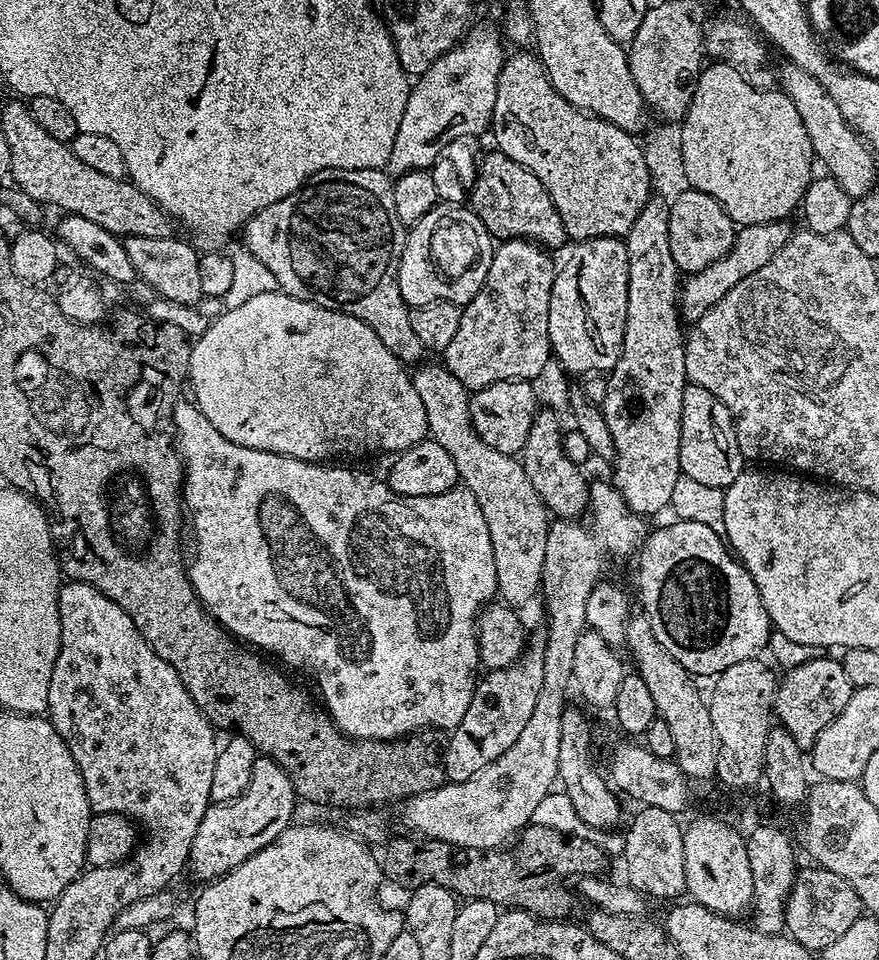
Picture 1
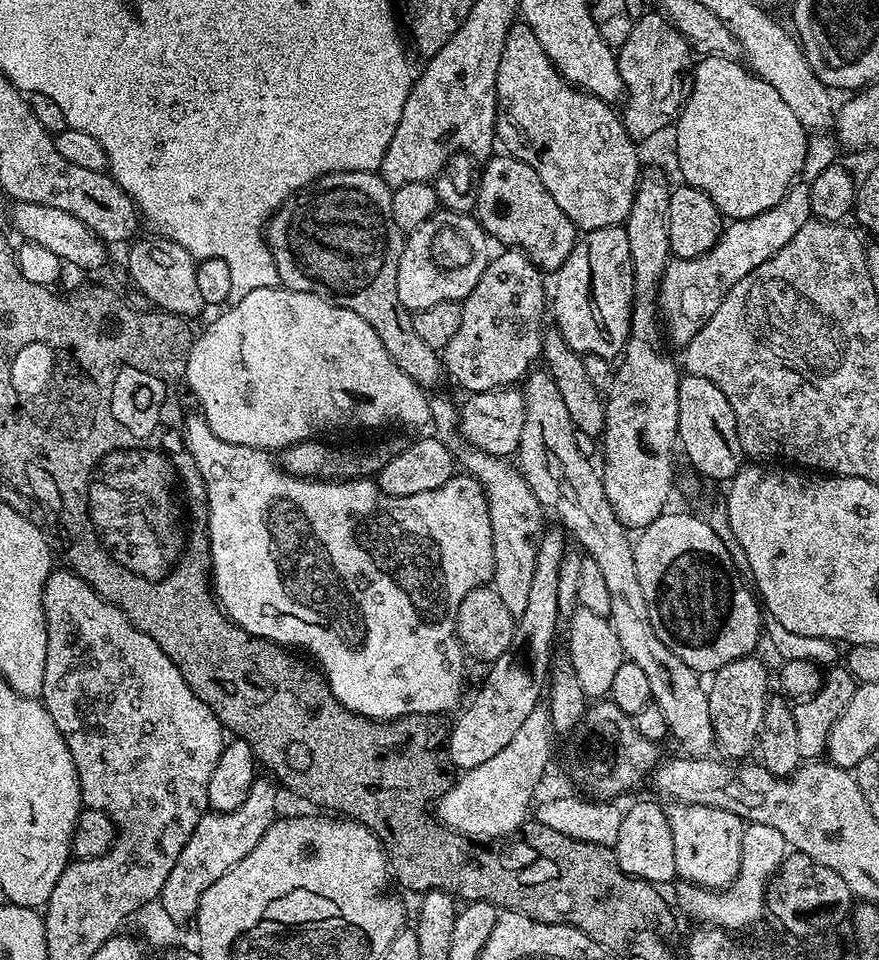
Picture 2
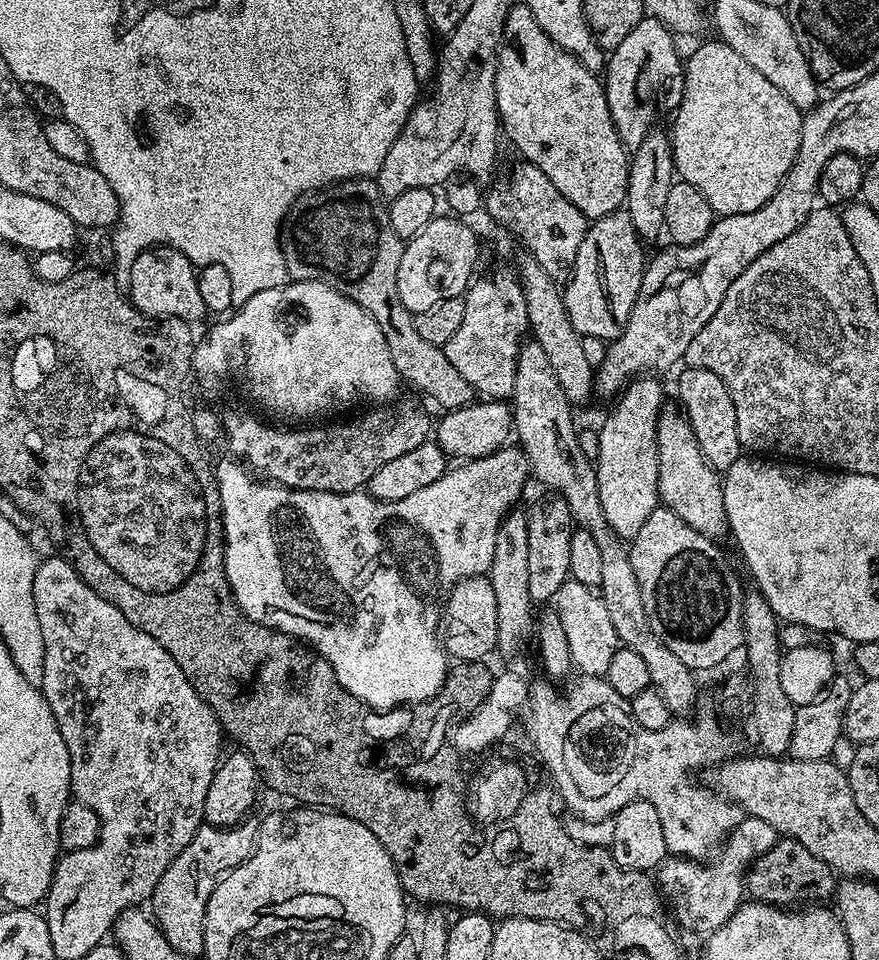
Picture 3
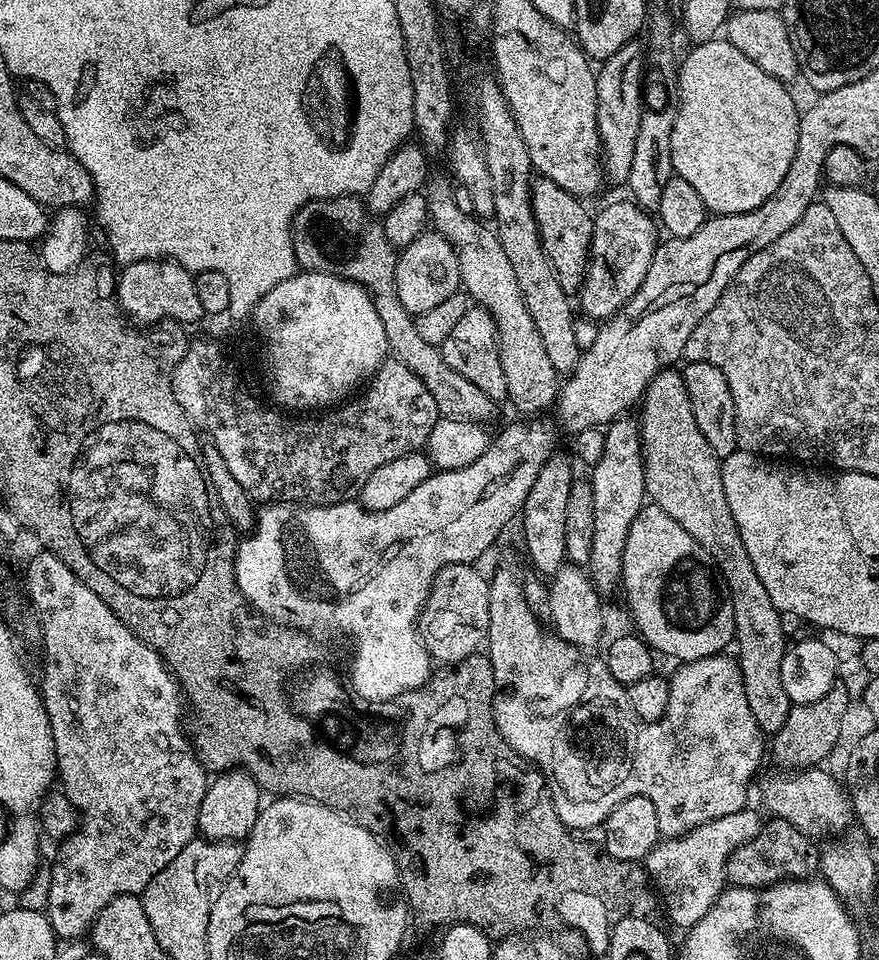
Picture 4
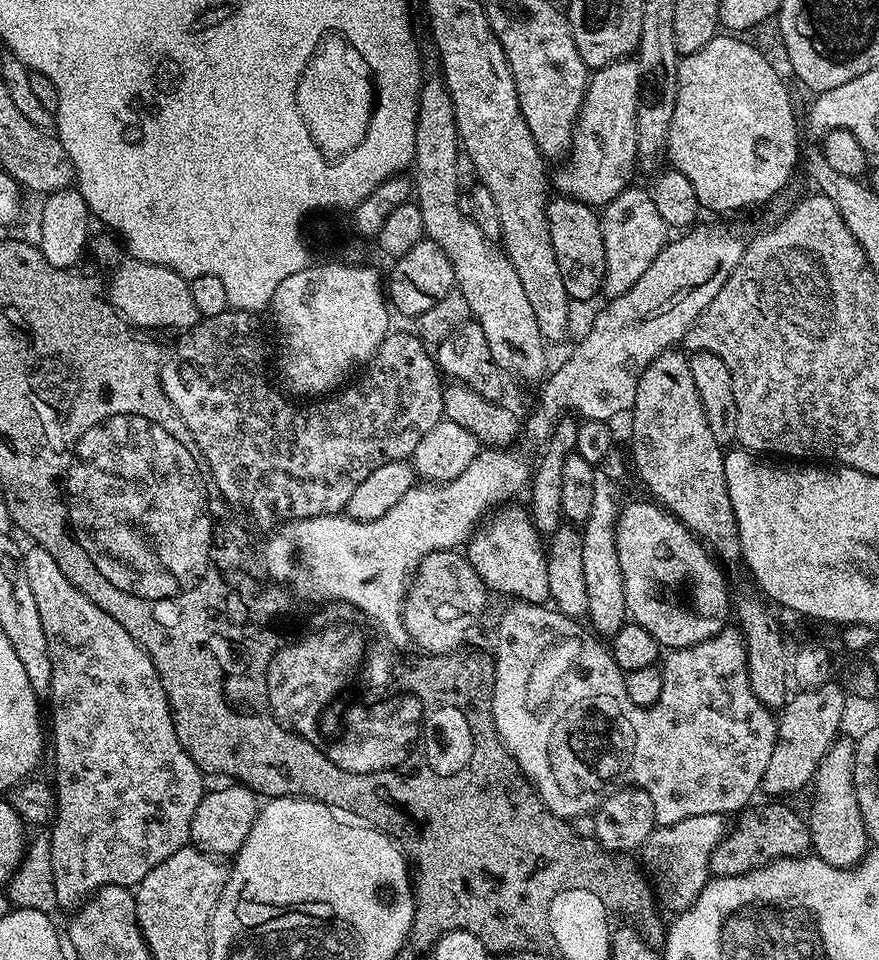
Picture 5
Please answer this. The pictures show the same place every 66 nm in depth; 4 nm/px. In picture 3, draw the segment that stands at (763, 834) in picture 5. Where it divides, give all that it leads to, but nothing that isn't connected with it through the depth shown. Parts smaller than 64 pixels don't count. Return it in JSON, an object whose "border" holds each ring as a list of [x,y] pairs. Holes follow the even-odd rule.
{"border":[[[787,838],[777,839],[771,850],[756,858],[744,878],[747,895],[753,901],[777,906],[800,906],[805,902],[831,901],[837,883],[837,873],[833,872],[829,864],[814,858],[814,854],[810,854],[810,850],[802,846],[802,842]]]}

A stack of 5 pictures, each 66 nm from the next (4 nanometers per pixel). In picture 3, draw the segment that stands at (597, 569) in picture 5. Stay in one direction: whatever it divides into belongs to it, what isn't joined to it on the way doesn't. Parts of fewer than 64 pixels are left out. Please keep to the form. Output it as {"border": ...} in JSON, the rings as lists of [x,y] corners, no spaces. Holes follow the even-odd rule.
{"border":[[[637,378],[619,393],[612,413],[598,428],[598,458],[594,462],[598,478],[598,498],[602,502],[602,514],[610,530],[618,539],[630,542],[642,530],[646,518],[654,514],[660,504],[658,490],[658,418],[665,407],[664,388],[656,378]]]}

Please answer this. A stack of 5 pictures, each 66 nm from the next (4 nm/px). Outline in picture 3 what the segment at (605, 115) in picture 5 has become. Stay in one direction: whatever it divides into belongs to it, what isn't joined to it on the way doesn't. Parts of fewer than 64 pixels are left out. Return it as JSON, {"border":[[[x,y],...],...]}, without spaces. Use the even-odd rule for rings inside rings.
{"border":[[[645,15],[638,22],[638,26],[634,26],[634,30],[630,30],[630,34],[626,34],[626,38],[618,42],[616,48],[611,49],[607,57],[606,71],[602,76],[606,102],[610,106],[610,114],[618,130],[618,138],[629,150],[642,146],[642,138],[646,138],[646,134],[653,131],[655,124],[652,123],[656,120],[656,103],[660,100],[660,91],[667,84],[676,89],[681,87],[684,64],[682,56],[680,60],[680,52],[676,49],[676,43],[678,43],[677,37],[669,32],[665,24],[658,22],[653,16]]]}

